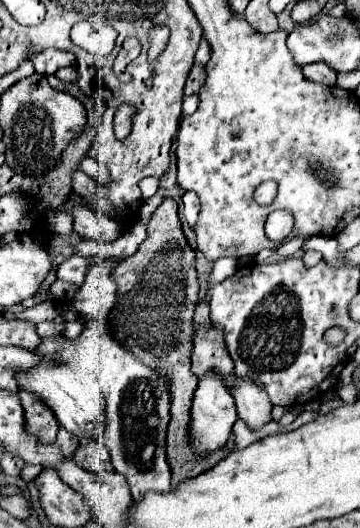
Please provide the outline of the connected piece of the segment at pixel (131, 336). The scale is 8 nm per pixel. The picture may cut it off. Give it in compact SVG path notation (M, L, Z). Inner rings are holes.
M163 198L147 224L147 238L133 256L121 260L113 268L111 276L117 282L117 300L107 318L113 338L131 350L147 368L169 378L171 422L167 426L167 462L171 468L171 486L175 488L183 480L213 468L229 454L229 448L223 446L215 450L213 456L199 456L189 442L191 400L197 388L197 376L191 372L191 336L199 284L195 274L195 252L185 242L177 216L177 202L173 198Z

